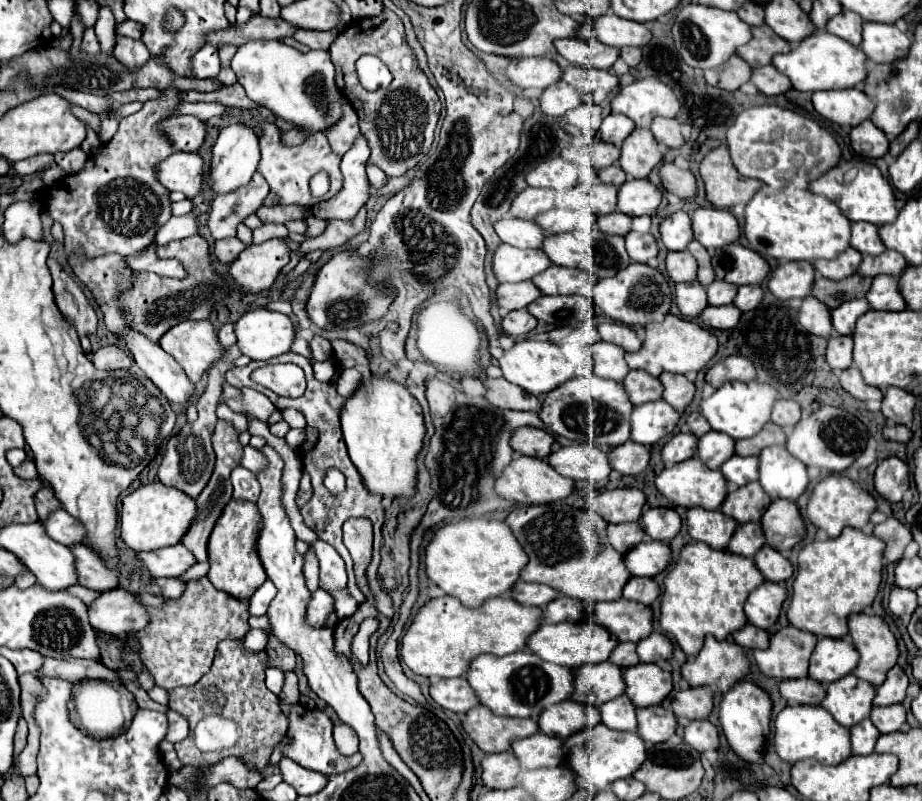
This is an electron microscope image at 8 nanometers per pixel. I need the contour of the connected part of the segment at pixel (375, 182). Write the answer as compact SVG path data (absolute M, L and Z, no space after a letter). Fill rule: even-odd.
M373 163L367 165L367 177L369 177L373 189L381 189L385 185L385 181L387 181L387 175L377 165L373 165Z

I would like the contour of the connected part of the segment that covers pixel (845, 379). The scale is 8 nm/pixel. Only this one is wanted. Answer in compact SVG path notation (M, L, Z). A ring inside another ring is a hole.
M851 365L849 369L841 371L839 373L839 381L841 381L841 387L853 395L855 399L861 399L861 401L867 401L867 399L881 399L883 393L877 389L877 387L871 387L871 385L865 385L863 383L863 377L859 373L859 369L855 365Z

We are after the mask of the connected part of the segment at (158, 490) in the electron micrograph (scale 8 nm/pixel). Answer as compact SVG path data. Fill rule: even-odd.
M159 481L141 485L123 499L121 507L121 539L133 551L153 551L167 545L177 545L191 519L195 517L195 501L175 487L167 487Z

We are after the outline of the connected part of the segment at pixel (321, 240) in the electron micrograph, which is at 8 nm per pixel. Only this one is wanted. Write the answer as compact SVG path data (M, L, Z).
M363 207L357 217L353 221L344 221L340 219L331 219L327 222L325 233L313 239L307 239L305 243L299 245L299 251L291 253L291 261L281 269L281 273L289 273L303 255L307 255L309 251L317 251L317 249L333 249L343 245L347 239L351 239L353 235L361 233L365 229L365 221L367 221L367 207Z

